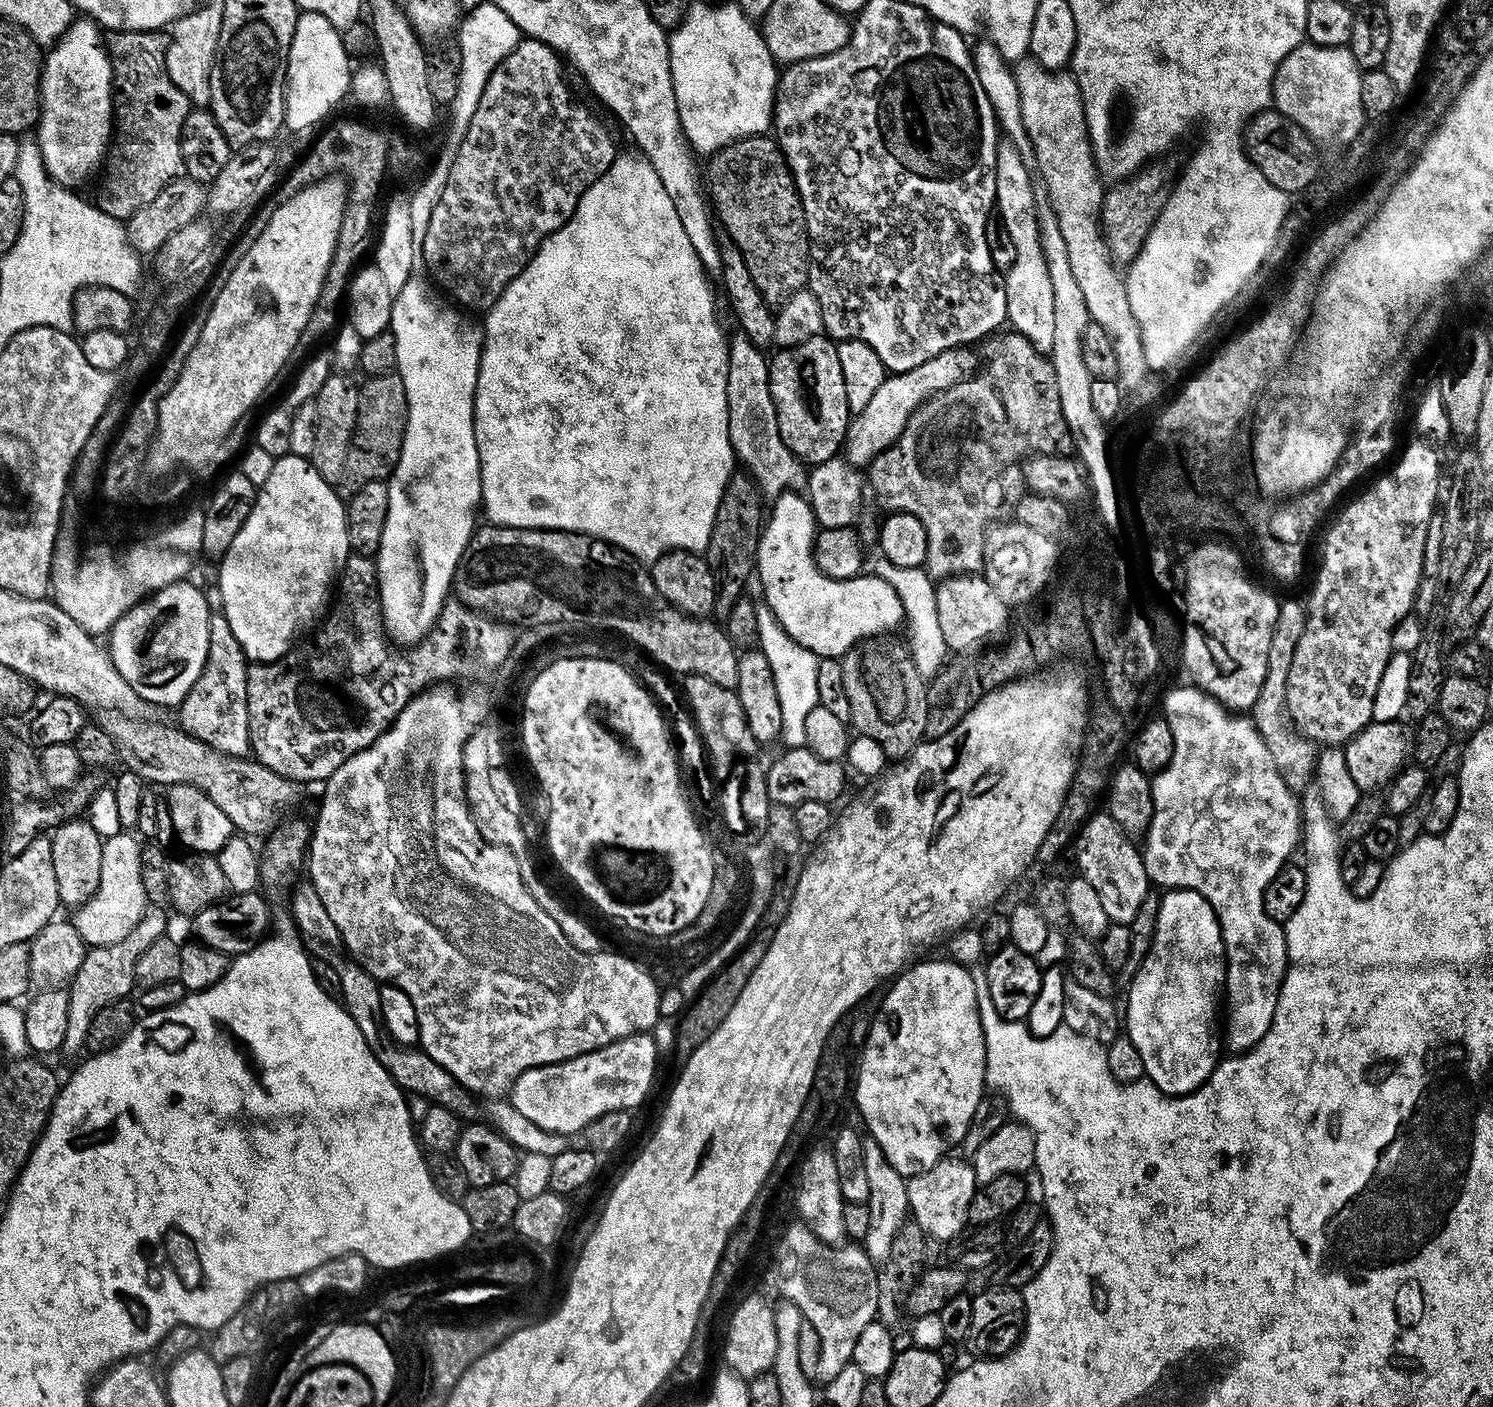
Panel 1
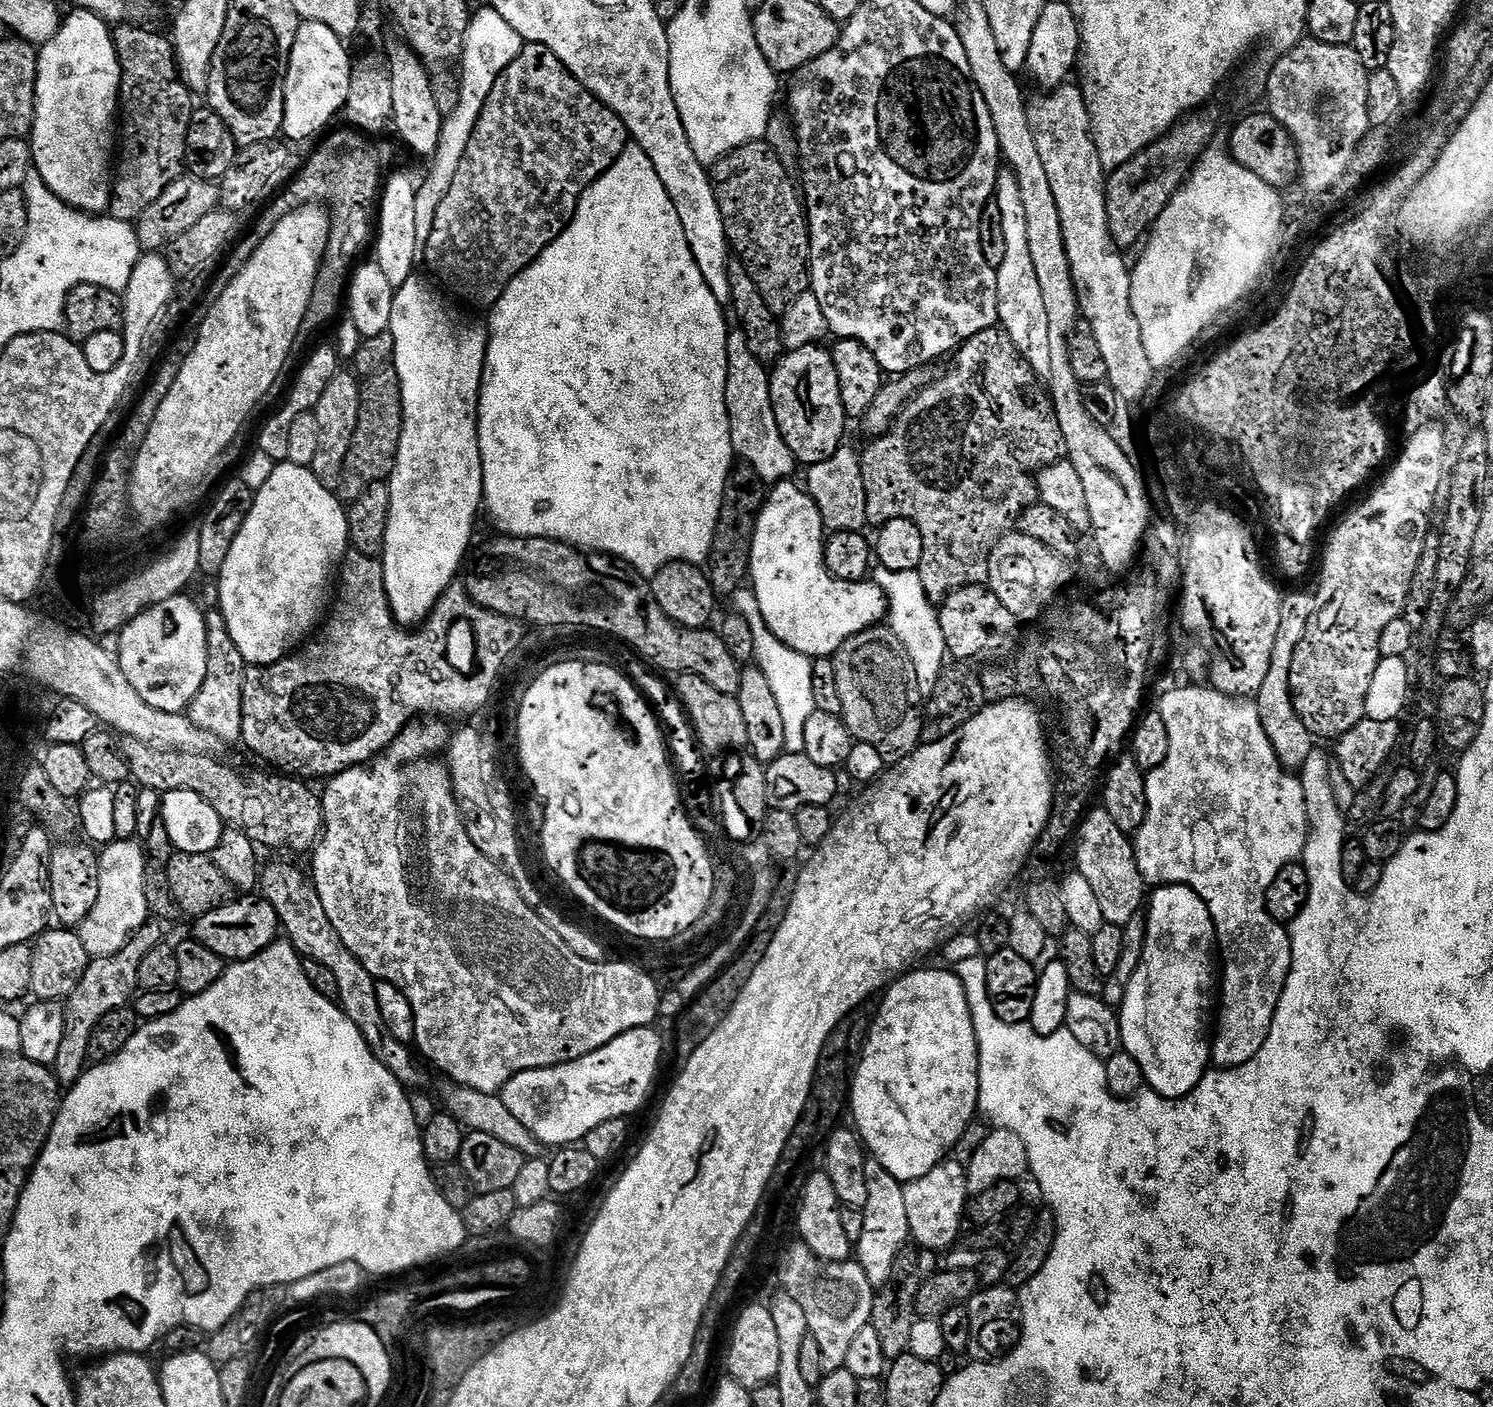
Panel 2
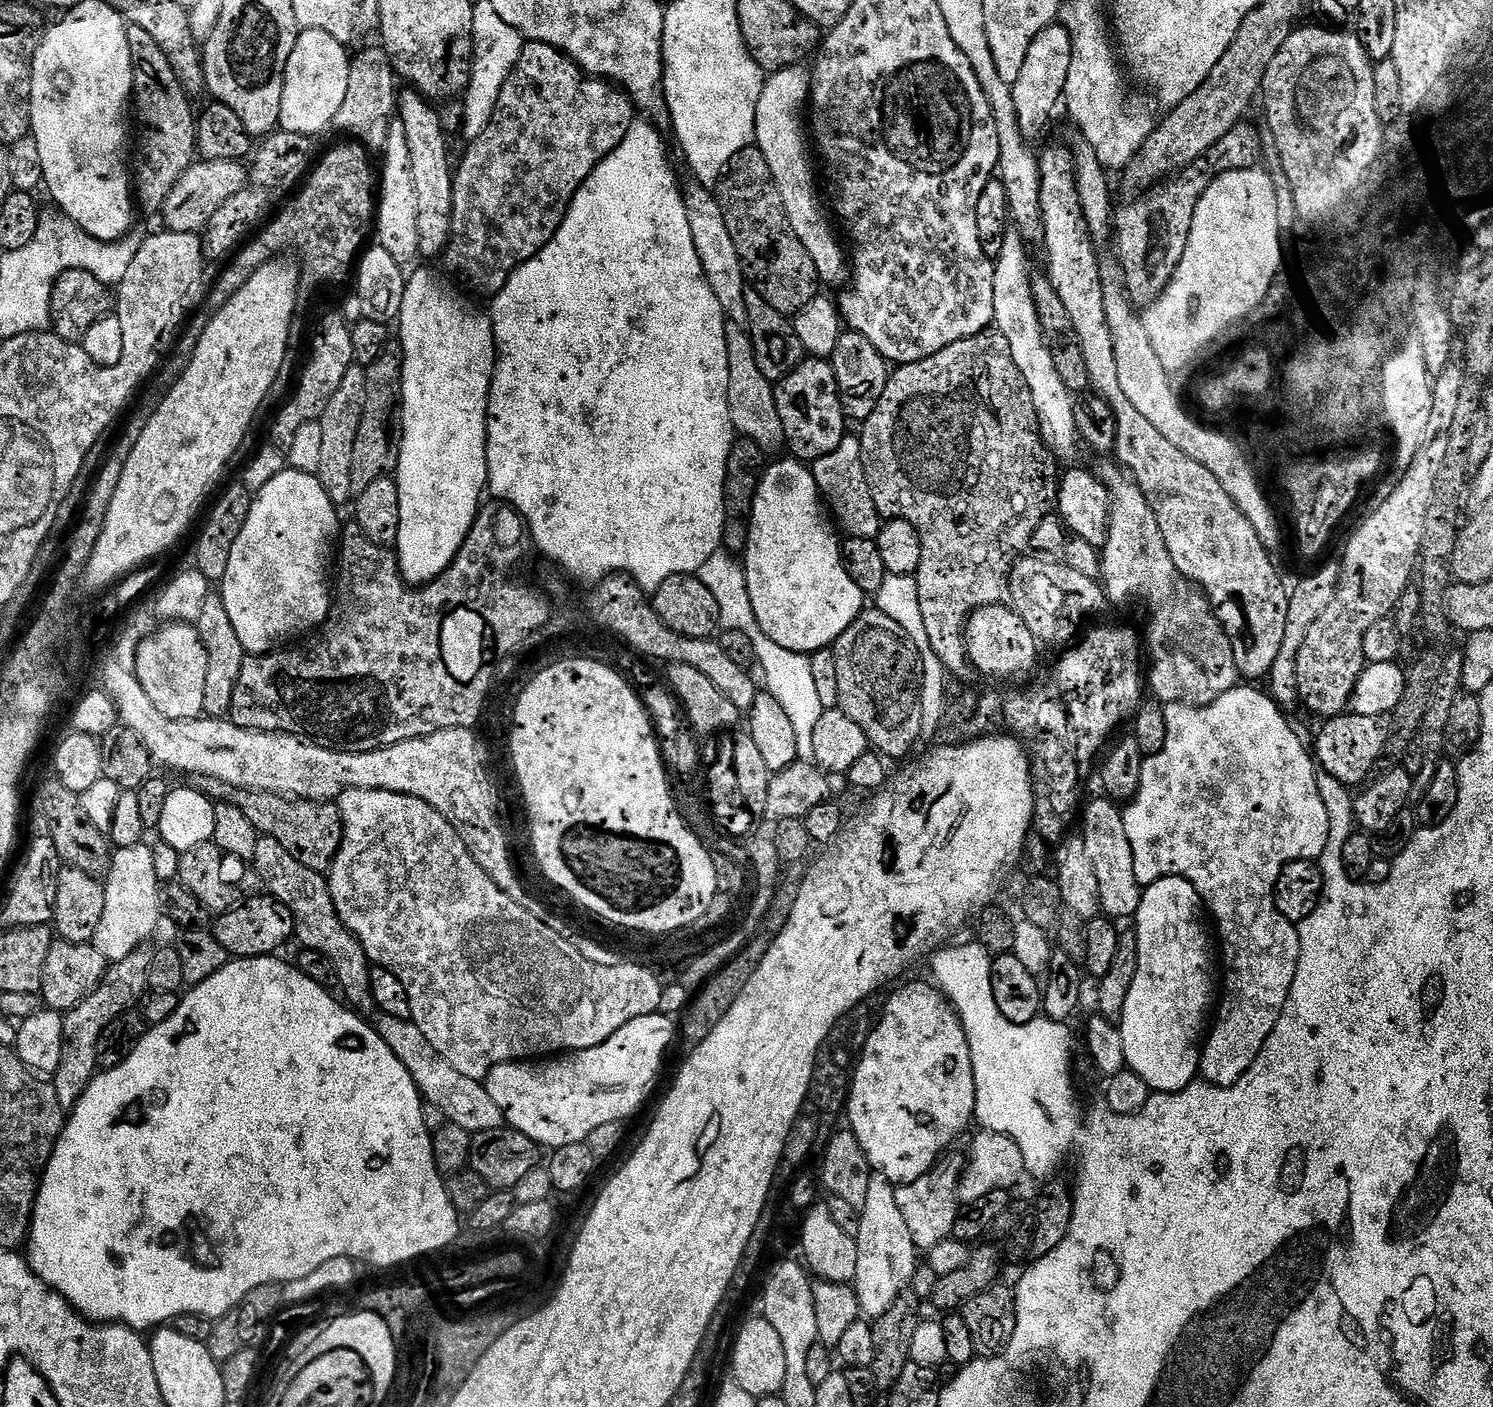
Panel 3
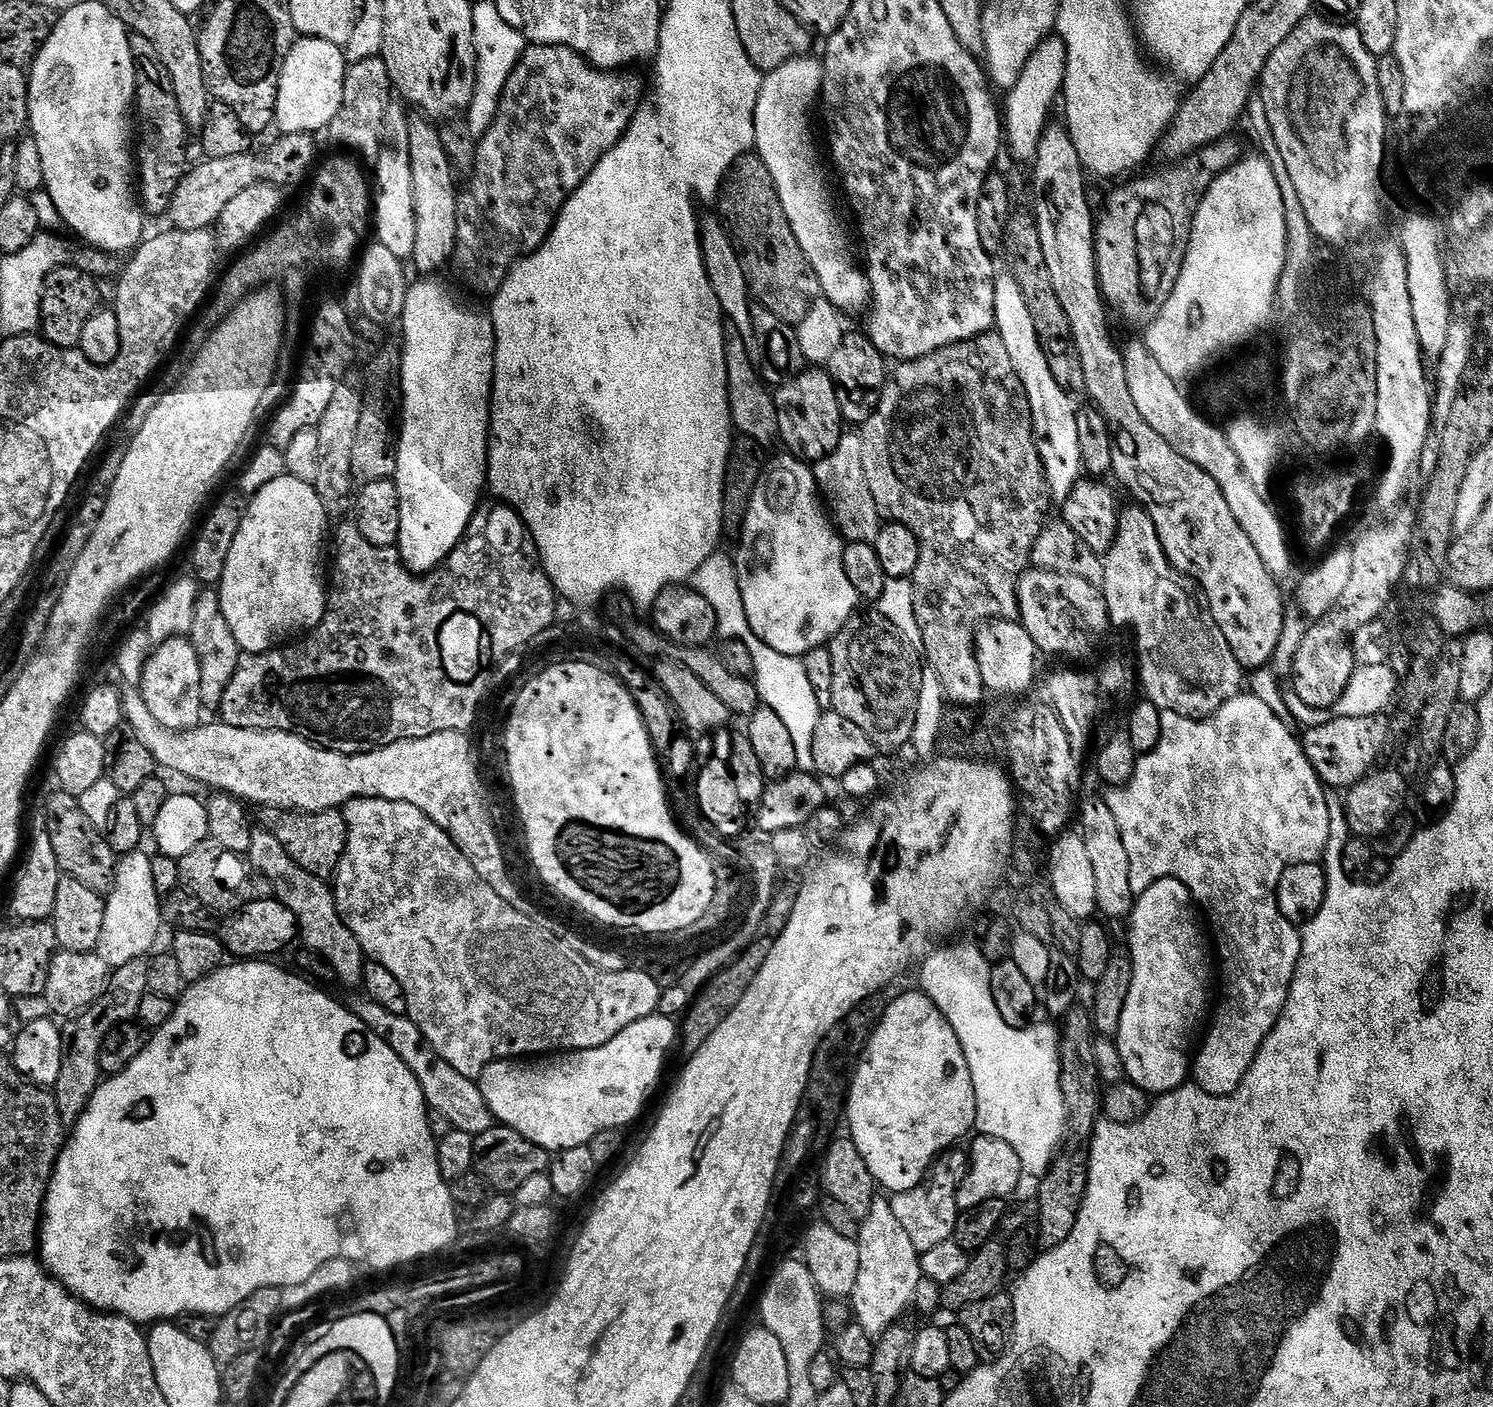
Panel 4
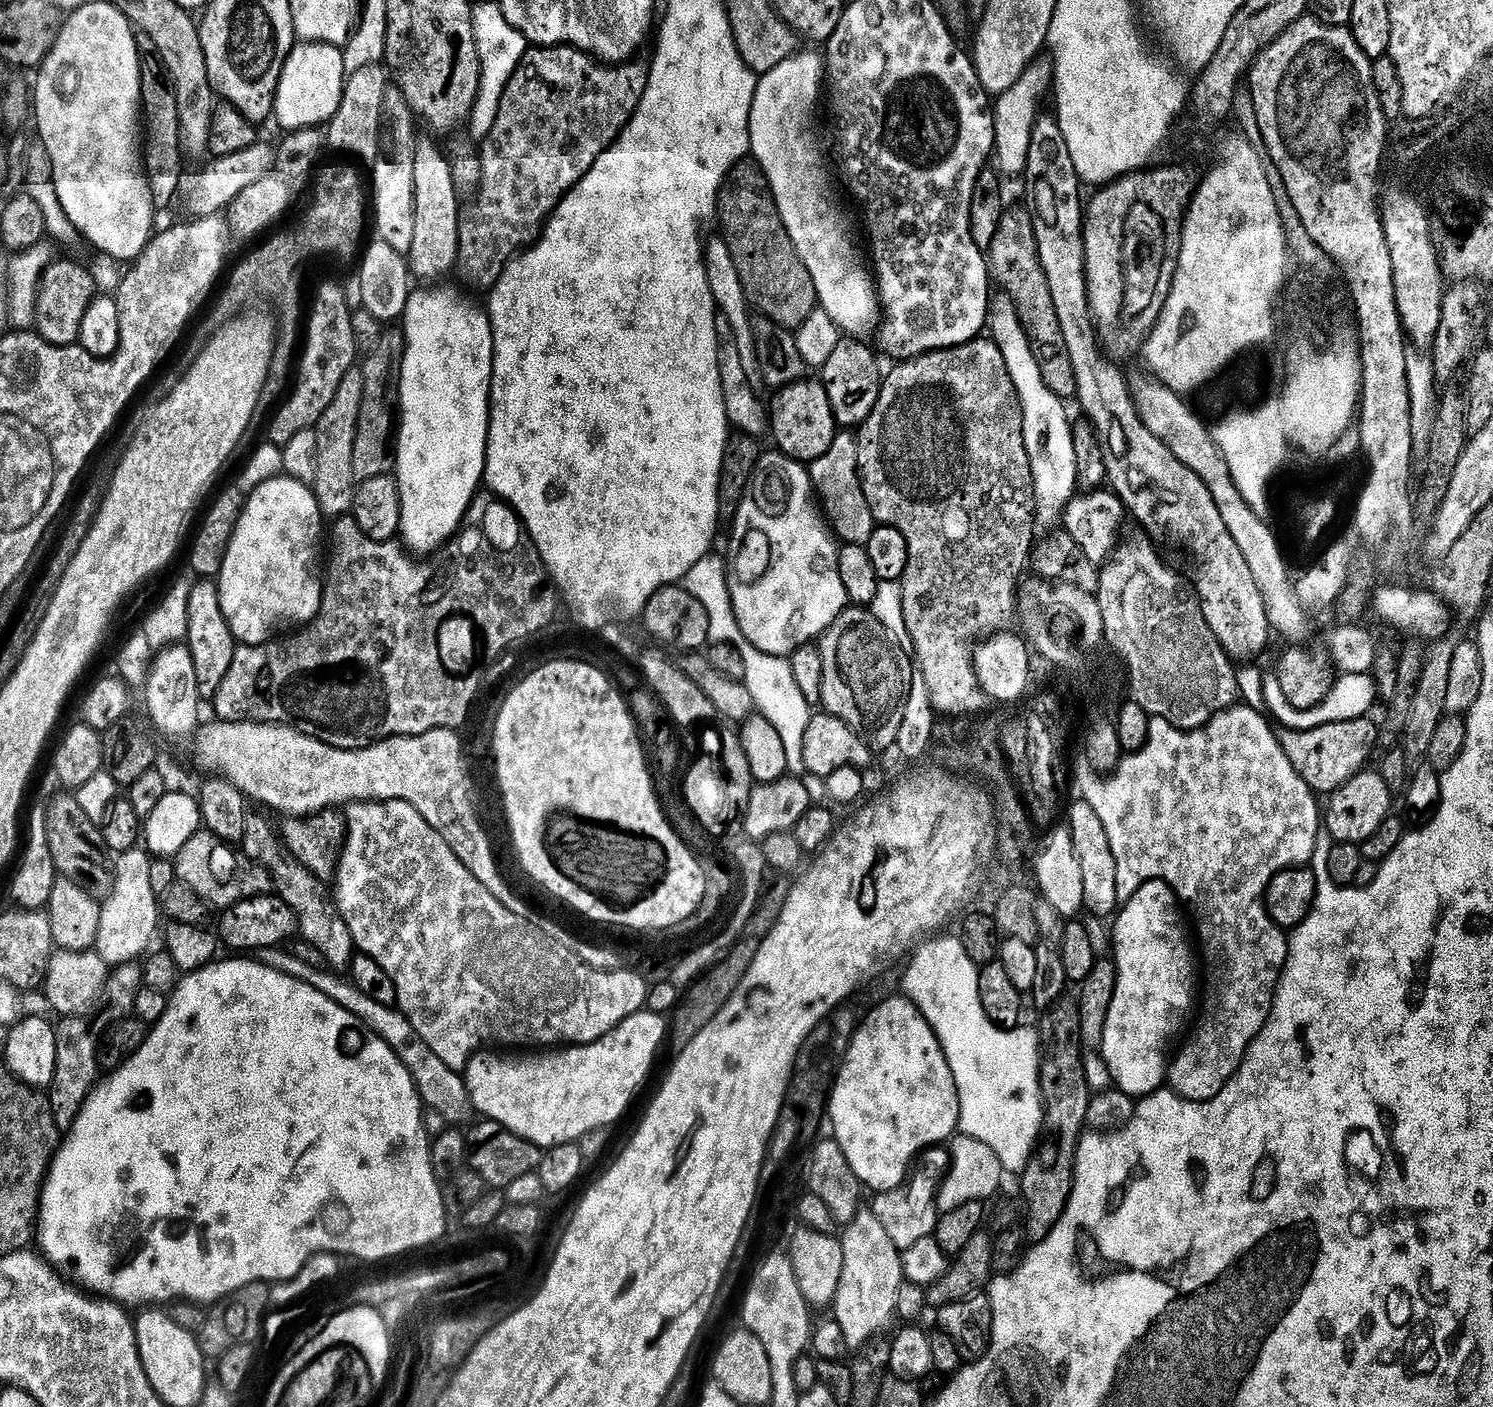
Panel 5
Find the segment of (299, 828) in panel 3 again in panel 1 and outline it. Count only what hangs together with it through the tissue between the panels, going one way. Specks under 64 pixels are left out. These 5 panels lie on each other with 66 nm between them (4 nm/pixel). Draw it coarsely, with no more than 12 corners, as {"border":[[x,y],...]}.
{"border":[[100,712],[120,764],[189,784],[245,837],[267,837],[301,785],[175,727]]}

